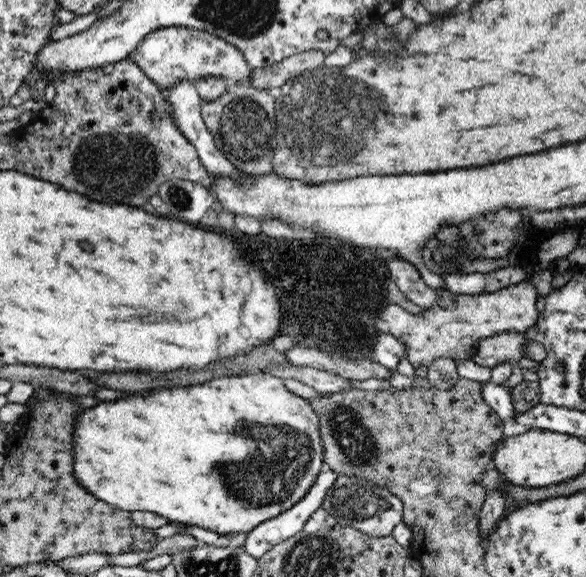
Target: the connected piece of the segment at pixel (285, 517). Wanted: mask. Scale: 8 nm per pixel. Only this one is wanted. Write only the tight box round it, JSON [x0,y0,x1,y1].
[241,462,339,560]

